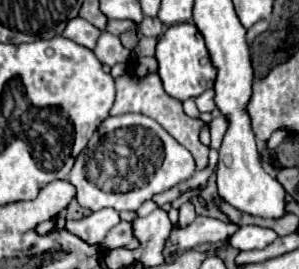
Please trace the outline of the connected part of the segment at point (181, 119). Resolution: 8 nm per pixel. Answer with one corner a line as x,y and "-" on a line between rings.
127,70
121,78
115,80
115,86
117,86
117,98
115,98
115,104
111,108
111,116
119,116
119,114
129,114
129,112
139,112
139,114
145,114
153,120
157,120
179,144
183,144
195,158
195,166
197,170
203,170
207,168
207,154
209,154
209,148
203,146
199,142
199,132
201,128
207,126
207,122
199,120
199,118
189,118
185,112
183,112
183,106
179,100
167,96
165,88
163,88
163,82
157,74
149,74
145,78
137,78
131,70

